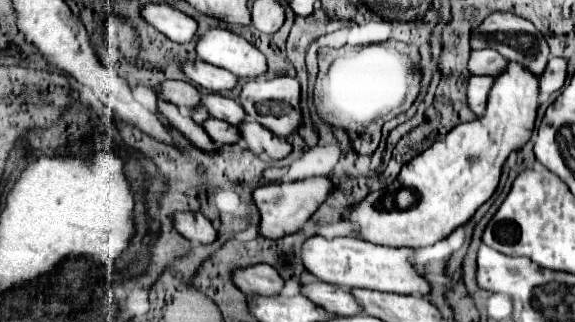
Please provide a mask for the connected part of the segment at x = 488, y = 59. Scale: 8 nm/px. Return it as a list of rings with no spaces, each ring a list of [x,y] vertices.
[[[482,49],[482,51],[472,51],[470,61],[468,61],[468,71],[472,75],[498,75],[506,67],[506,59],[494,51],[494,49]]]

